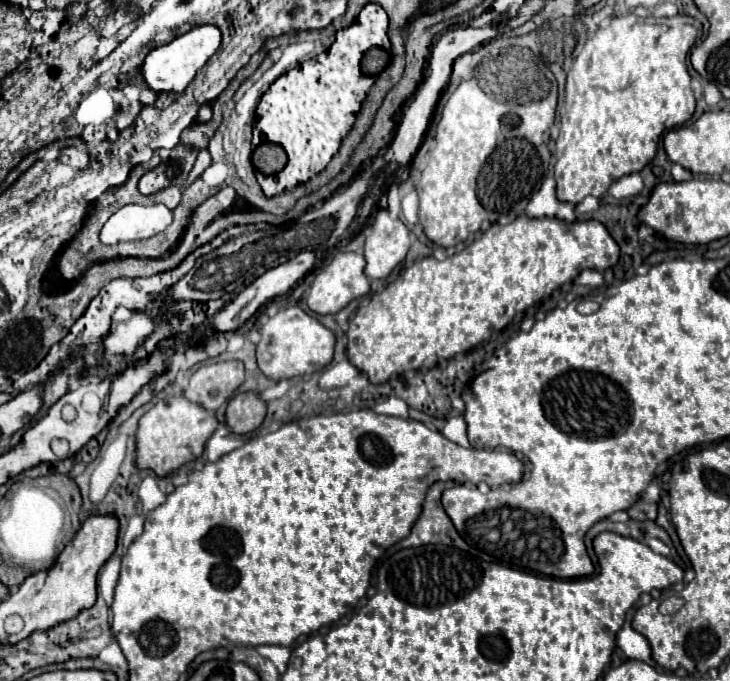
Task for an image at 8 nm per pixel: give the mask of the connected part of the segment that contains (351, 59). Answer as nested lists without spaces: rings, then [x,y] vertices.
[[[366,4],[352,26],[336,32],[336,40],[332,42],[332,46],[328,50],[324,50],[322,54],[318,54],[318,56],[314,56],[306,62],[298,62],[294,68],[290,68],[280,78],[276,78],[270,84],[270,88],[262,94],[262,98],[256,106],[252,147],[256,148],[260,142],[268,140],[268,142],[276,142],[276,144],[284,146],[284,150],[288,154],[288,166],[280,174],[265,175],[255,170],[257,181],[266,196],[274,196],[274,194],[280,194],[282,190],[304,184],[312,176],[320,174],[326,168],[326,164],[332,160],[332,156],[340,148],[342,138],[352,128],[356,110],[360,110],[360,102],[364,100],[372,82],[376,80],[376,76],[368,76],[368,74],[362,72],[362,58],[370,48],[390,50],[390,40],[388,40],[386,30],[388,30],[388,16],[386,16],[384,8],[378,6],[378,4]]]

